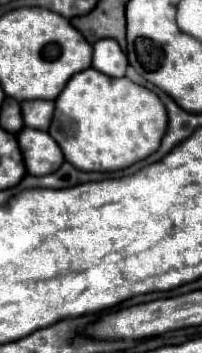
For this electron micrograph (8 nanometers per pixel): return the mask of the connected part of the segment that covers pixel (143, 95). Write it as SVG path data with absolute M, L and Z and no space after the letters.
M87 68L75 74L55 100L49 134L61 146L65 160L83 172L117 172L151 156L165 134L167 112L147 88L127 78L107 78Z

